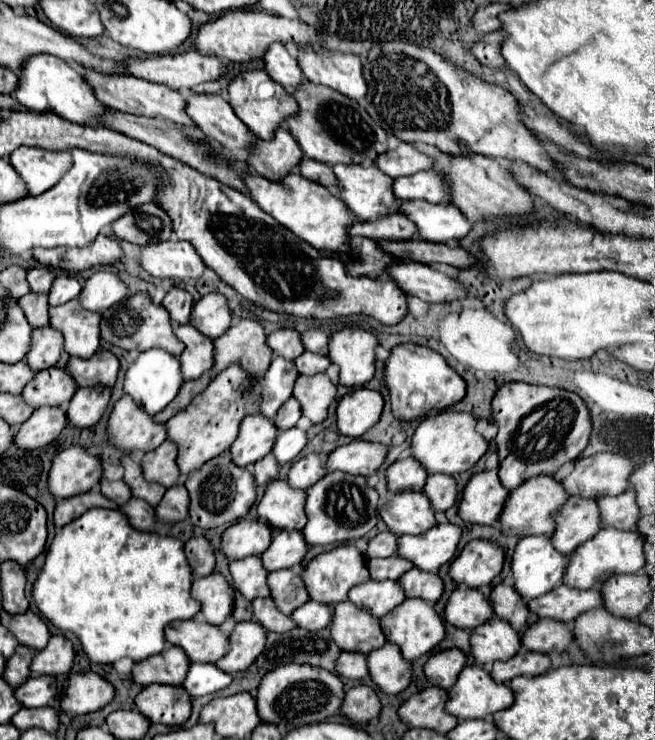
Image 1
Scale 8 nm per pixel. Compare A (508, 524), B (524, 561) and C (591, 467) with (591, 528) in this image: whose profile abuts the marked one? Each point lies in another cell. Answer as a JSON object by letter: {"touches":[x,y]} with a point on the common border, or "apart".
{"A":{"touches":[556,513]},"B":{"touches":[557,550]},"C":{"touches":[583,497]}}

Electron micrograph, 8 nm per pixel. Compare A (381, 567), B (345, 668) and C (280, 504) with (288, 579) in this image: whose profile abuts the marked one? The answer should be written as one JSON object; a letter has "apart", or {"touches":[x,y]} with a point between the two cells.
{"A":"apart","B":"apart","C":"apart"}

